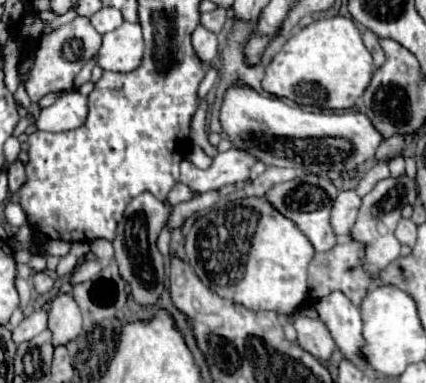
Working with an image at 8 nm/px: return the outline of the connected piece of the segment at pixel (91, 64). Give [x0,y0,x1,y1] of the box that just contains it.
[74,56,97,90]

